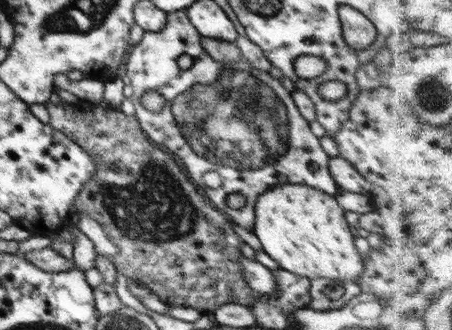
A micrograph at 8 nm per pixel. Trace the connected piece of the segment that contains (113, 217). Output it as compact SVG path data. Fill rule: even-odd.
M46 101L44 105L50 114L49 124L55 130L61 131L65 136L75 141L91 156L96 164L96 173L90 178L90 182L86 182L83 191L77 194L77 199L73 201L73 206L75 207L75 212L78 214L89 214L93 220L97 220L97 223L101 224L106 237L119 248L119 254L115 256L115 262L113 263L118 273L137 280L145 288L150 288L151 292L158 295L163 302L172 306L194 308L202 313L212 313L217 307L229 302L252 306L252 302L261 294L253 290L243 278L241 263L239 263L239 258L242 255L240 246L243 242L239 235L233 231L229 218L211 204L195 183L191 184L189 182L190 178L187 178L188 174L185 174L183 168L171 158L171 154L167 154L162 147L157 146L148 138L142 131L138 119L134 115L129 115L123 110L119 112L117 110L101 110L101 108L95 108L95 110L89 110L89 112L81 112L81 110L75 110L73 106L69 106L69 103L63 101L59 104Z

